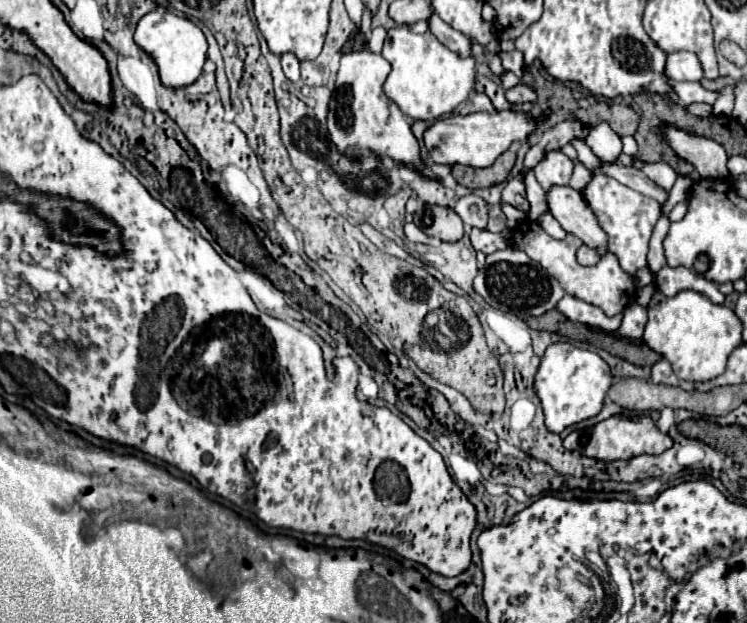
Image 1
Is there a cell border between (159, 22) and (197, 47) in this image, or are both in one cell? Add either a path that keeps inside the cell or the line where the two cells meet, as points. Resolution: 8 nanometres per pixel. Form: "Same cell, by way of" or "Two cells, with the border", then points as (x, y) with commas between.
Same cell, by way of (178, 42)

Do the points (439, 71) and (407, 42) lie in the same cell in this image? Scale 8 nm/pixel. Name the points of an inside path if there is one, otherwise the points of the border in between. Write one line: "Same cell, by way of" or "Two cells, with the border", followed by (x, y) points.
Same cell, by way of (418, 55)

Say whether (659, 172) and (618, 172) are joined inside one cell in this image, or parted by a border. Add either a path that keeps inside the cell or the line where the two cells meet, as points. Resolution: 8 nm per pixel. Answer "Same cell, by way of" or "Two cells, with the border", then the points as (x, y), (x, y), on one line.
Two cells, with the border (615, 162), (619, 165), (636, 167), (639, 171), (645, 173), (651, 181), (654, 181), (659, 187), (669, 192)

